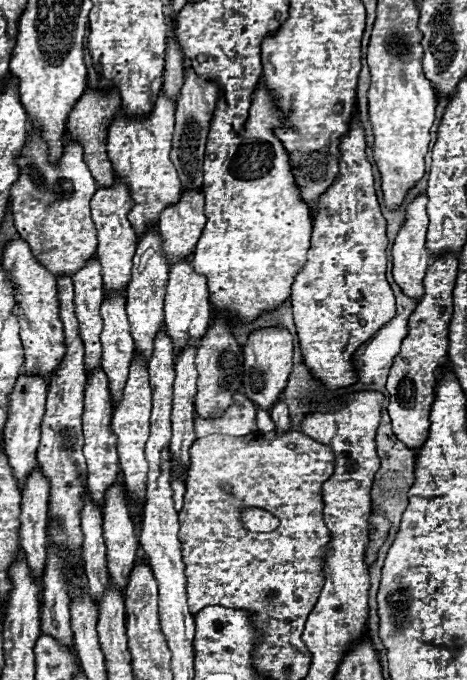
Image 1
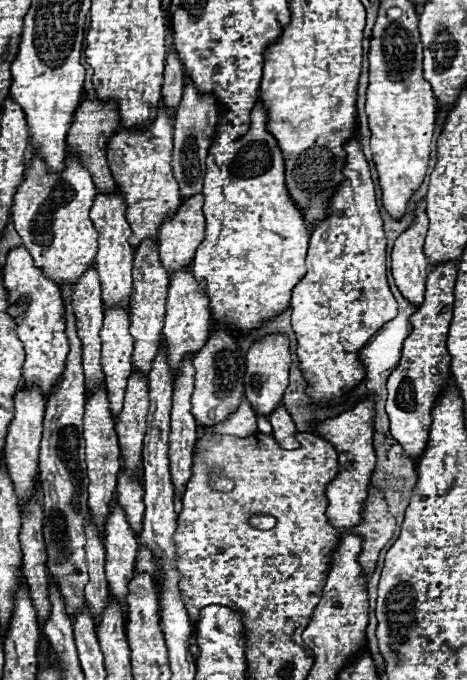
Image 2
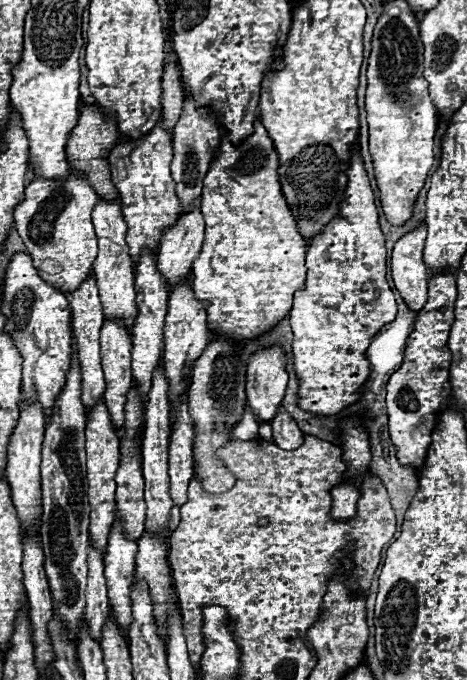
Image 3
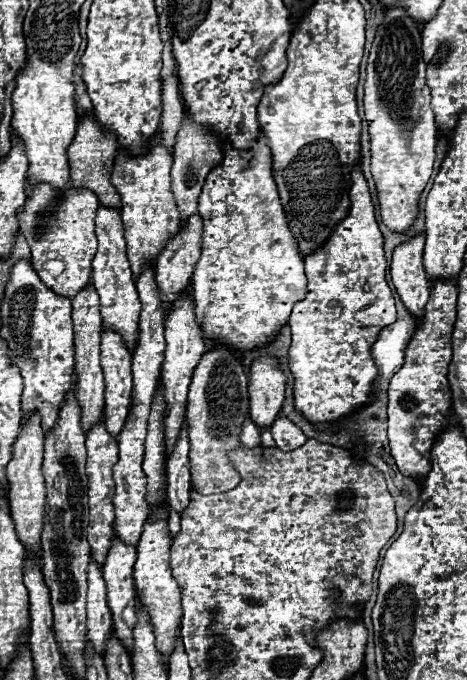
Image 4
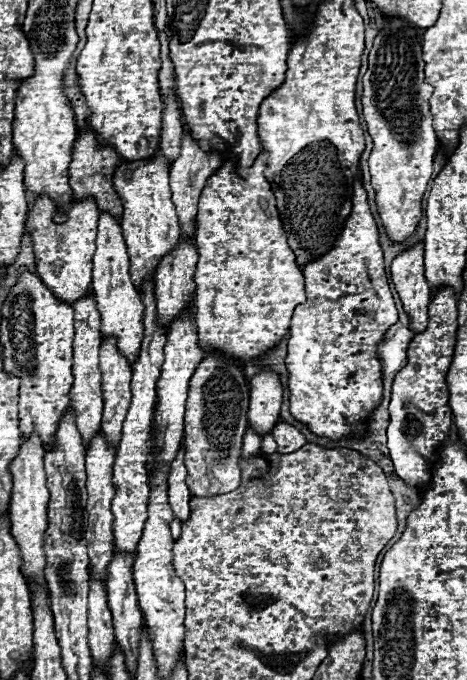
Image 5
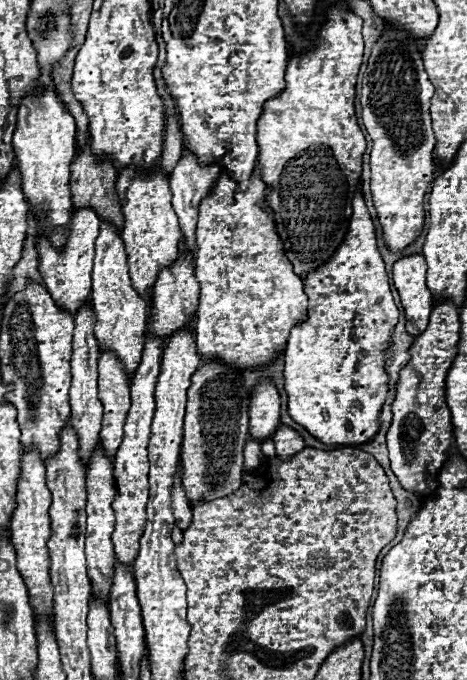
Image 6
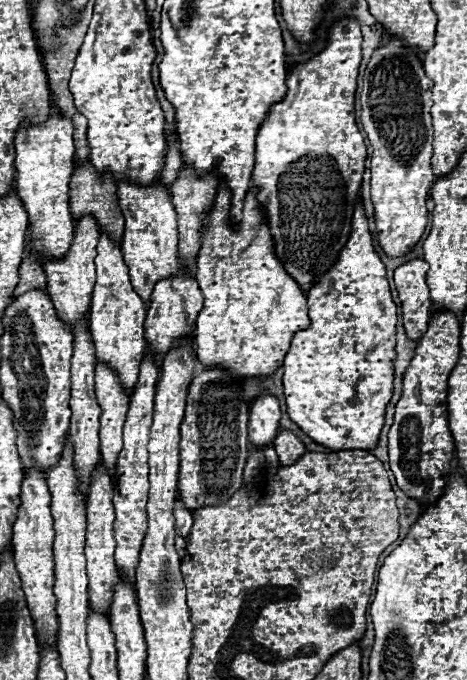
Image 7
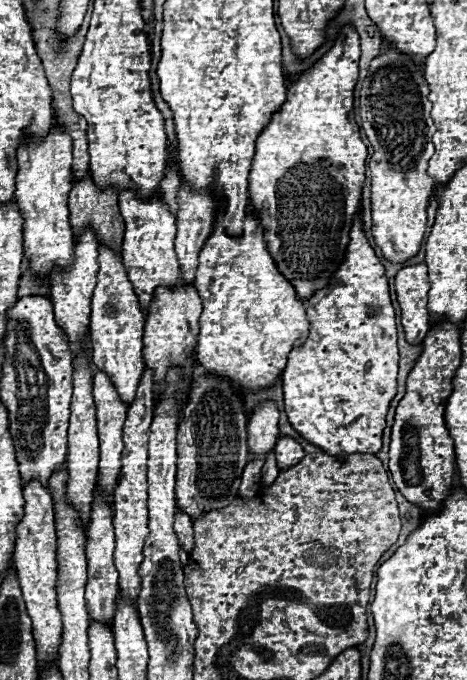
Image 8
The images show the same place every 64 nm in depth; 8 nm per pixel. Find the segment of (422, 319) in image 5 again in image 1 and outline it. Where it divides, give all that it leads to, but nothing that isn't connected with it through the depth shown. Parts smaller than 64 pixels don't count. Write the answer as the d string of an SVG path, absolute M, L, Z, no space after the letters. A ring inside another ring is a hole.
M422 194L406 208L406 222L404 222L402 230L398 232L396 242L392 246L392 262L394 262L392 274L394 274L394 280L402 288L402 292L406 292L406 296L410 296L414 300L422 298L422 280L424 280L424 274L426 274L428 262L430 262L430 254L428 254L428 250L424 246L426 228L428 228L426 204L428 204L428 198Z

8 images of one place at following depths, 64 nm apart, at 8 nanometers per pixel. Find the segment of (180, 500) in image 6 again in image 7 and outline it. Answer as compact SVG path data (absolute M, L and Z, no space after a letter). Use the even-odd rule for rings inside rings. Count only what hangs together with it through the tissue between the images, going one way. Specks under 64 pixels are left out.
M180 500L174 504L174 516L176 516L176 534L182 538L188 538L188 532L192 528L192 514L184 508Z

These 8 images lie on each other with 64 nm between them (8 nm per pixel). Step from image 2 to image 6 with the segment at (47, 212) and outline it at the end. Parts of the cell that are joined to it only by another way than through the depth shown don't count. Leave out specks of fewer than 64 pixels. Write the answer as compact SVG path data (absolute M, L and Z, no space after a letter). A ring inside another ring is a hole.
M82 208L72 214L70 222L70 236L68 244L64 246L62 254L46 242L46 238L38 238L38 254L40 254L40 274L44 278L44 284L54 298L54 302L70 312L72 316L78 312L78 308L88 304L90 288L92 288L92 258L94 258L94 242L100 232L100 218L94 210Z

